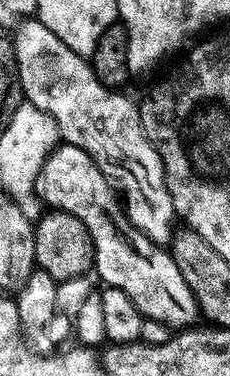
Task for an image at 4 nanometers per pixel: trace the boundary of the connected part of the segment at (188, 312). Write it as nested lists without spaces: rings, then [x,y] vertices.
[[[61,144],[51,151],[43,164],[36,191],[38,199],[44,205],[46,202],[50,211],[69,213],[83,222],[87,232],[93,230],[93,234],[97,234],[93,254],[101,254],[101,270],[96,277],[105,286],[127,292],[146,319],[164,322],[170,328],[192,327],[196,323],[193,321],[199,318],[197,301],[187,280],[183,280],[183,272],[179,272],[172,253],[157,246],[129,222],[112,189],[111,182],[83,148]]]

